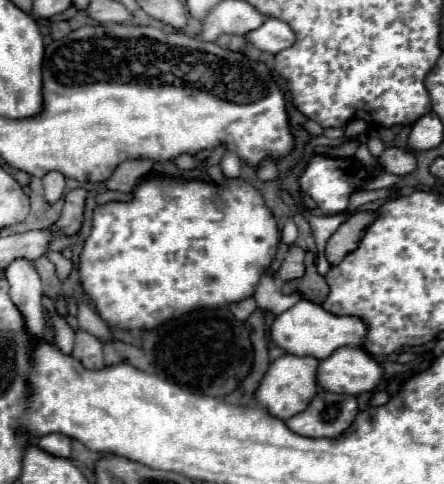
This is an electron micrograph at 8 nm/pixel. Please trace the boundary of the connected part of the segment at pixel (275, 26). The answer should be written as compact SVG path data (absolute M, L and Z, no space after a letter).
M266 18L266 22L258 26L258 30L250 30L250 34L246 34L244 38L258 50L276 54L294 42L294 32L286 22L276 18Z

